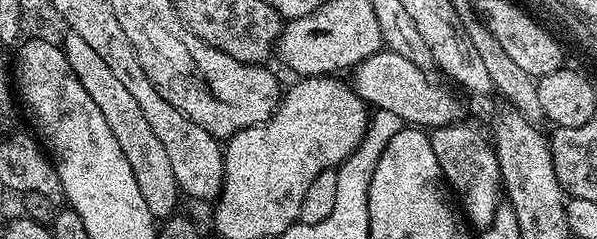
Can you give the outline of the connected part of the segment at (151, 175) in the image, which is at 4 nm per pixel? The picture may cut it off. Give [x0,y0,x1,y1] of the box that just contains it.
[61,32,181,221]

